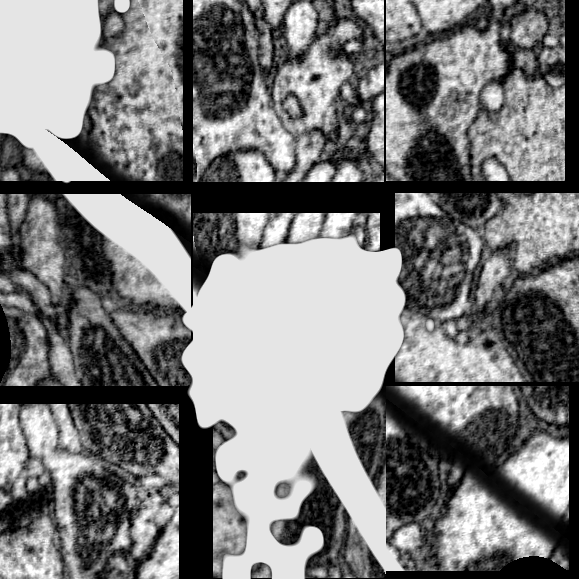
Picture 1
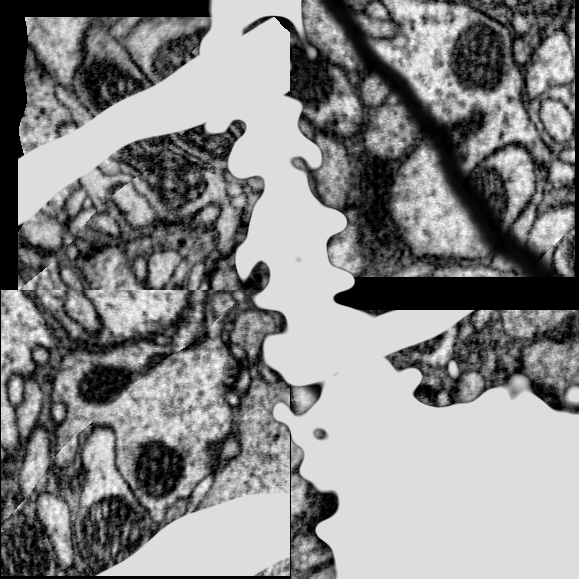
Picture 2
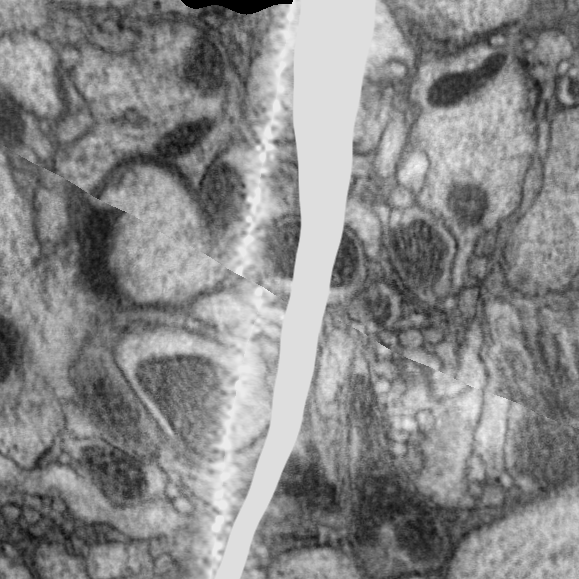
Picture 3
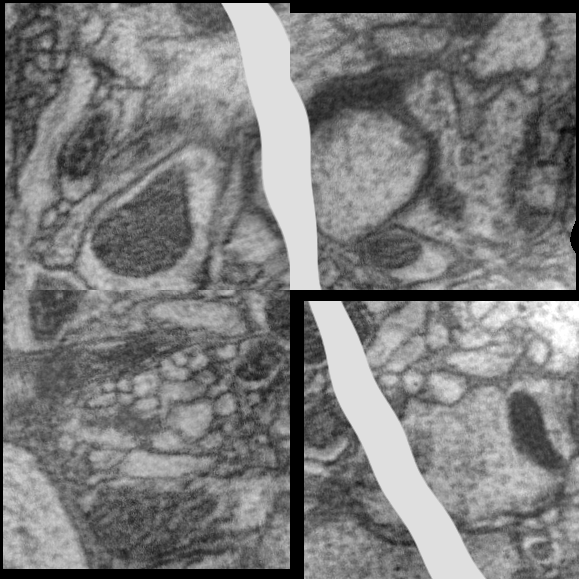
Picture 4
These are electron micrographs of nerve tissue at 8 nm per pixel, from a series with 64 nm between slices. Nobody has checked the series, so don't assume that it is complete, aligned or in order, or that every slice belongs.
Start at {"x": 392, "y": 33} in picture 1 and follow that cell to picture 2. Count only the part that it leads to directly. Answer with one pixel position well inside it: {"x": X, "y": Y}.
{"x": 80, "y": 308}

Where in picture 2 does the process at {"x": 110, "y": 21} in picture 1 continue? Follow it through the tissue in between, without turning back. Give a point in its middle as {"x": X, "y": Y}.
{"x": 375, "y": 10}

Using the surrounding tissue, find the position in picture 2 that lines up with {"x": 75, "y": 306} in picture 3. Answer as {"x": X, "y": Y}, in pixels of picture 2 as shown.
{"x": 361, "y": 259}

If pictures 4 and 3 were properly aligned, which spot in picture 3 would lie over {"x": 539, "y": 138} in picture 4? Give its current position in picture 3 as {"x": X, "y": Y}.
{"x": 127, "y": 51}

